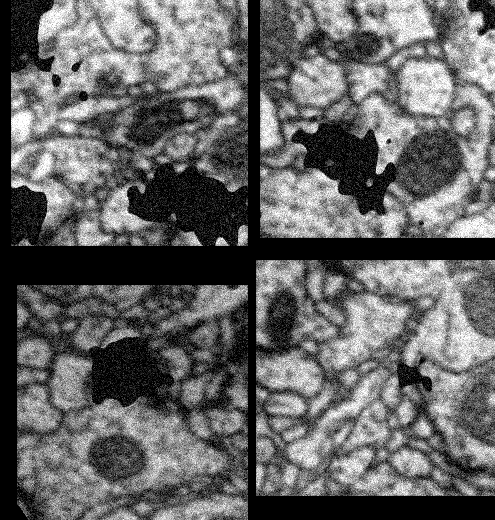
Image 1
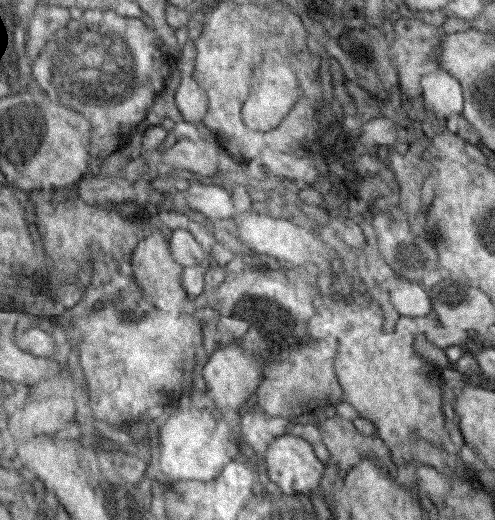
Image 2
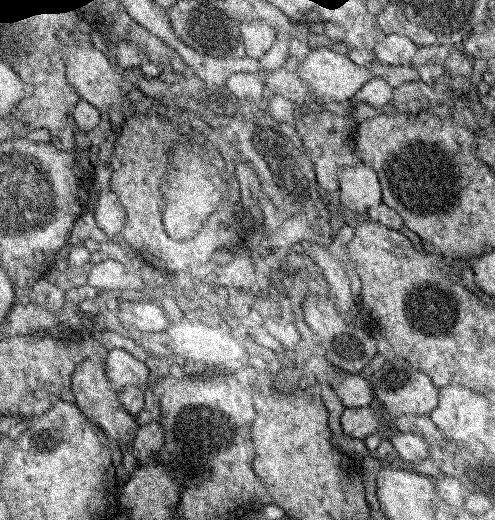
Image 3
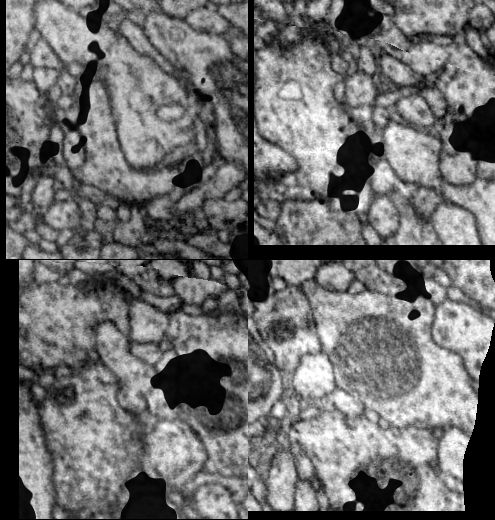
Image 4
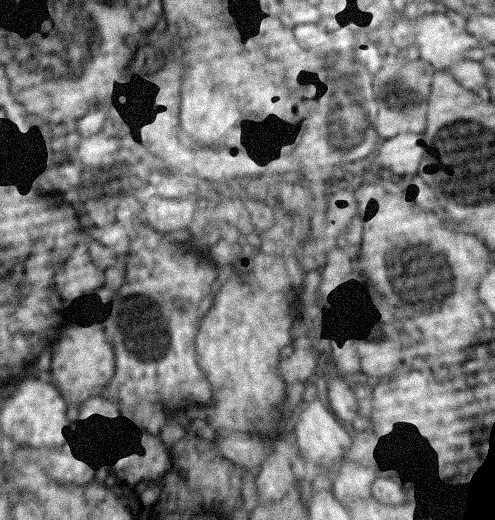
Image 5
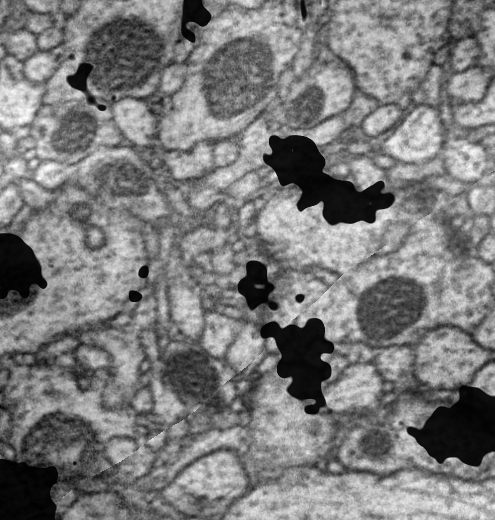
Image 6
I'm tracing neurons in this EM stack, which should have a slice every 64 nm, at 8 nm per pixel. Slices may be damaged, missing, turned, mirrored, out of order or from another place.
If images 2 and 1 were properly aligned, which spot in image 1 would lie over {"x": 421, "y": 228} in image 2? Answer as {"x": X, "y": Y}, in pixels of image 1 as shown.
{"x": 172, "y": 396}

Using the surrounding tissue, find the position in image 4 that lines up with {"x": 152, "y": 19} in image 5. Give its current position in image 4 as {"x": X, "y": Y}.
{"x": 54, "y": 72}

